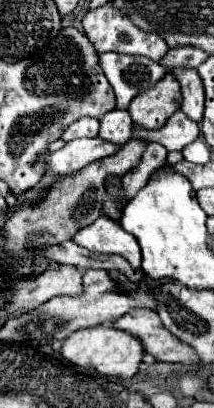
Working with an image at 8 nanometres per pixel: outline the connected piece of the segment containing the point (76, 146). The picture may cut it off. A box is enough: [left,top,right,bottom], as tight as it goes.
[46,138,118,176]

